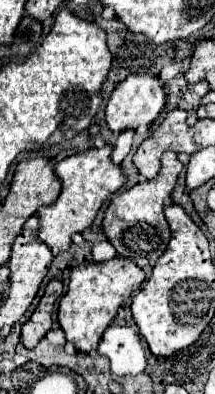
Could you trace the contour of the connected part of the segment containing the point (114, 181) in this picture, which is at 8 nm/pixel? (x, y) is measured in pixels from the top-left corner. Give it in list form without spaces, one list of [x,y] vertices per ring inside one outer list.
[[[105,144],[103,148],[89,148],[81,154],[73,154],[65,160],[61,160],[55,166],[57,176],[61,178],[61,194],[55,200],[55,204],[49,204],[45,208],[39,208],[37,214],[41,218],[41,228],[39,228],[39,238],[55,252],[57,250],[67,250],[71,244],[71,236],[75,232],[83,232],[85,228],[91,226],[95,214],[99,212],[101,204],[111,198],[123,184],[125,184],[125,172],[119,164],[111,160],[113,146]]]

